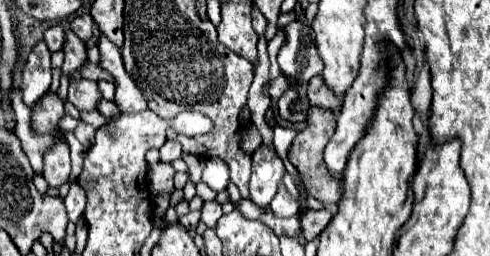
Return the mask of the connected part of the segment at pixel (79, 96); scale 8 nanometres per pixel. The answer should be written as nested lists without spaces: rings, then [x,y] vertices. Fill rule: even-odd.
[[[73,75],[69,77],[69,101],[77,107],[77,109],[95,109],[97,101],[101,99],[97,83],[89,81],[89,79],[73,79]]]

